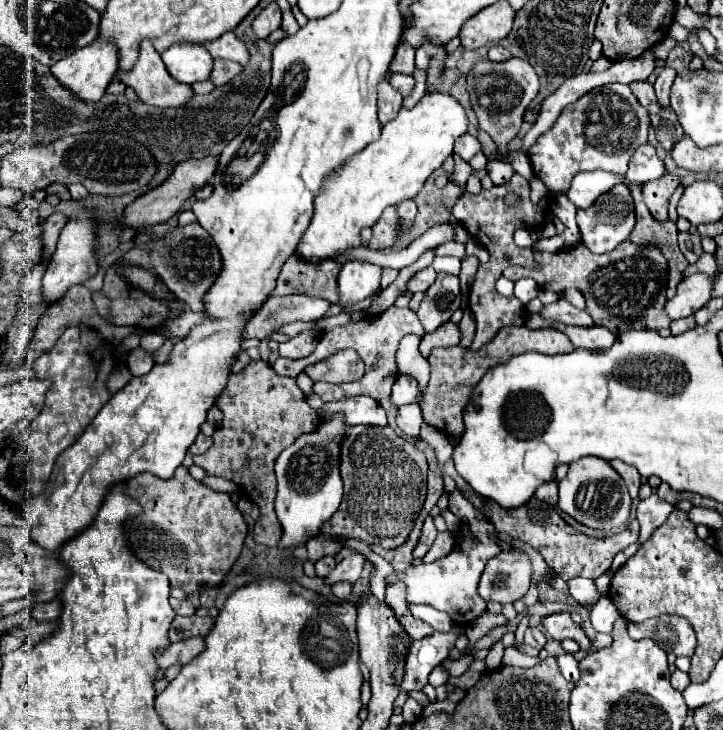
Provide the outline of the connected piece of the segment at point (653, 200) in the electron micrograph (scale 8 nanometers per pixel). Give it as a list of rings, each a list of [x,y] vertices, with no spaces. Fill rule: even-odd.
[[[666,171],[666,175],[662,175],[662,179],[654,179],[654,181],[642,185],[644,203],[648,205],[650,213],[656,219],[668,217],[668,201],[678,185],[680,185],[680,177],[670,171]]]

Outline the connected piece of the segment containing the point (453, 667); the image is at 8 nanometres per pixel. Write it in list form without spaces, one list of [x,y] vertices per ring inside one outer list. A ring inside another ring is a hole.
[[[472,655],[464,657],[464,661],[450,661],[450,659],[446,659],[442,665],[450,671],[450,675],[462,675],[462,673],[466,673],[466,671],[470,669],[470,665],[472,665]]]

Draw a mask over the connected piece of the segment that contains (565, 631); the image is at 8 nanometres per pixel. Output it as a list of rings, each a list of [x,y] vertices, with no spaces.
[[[556,613],[556,615],[548,615],[542,619],[544,627],[548,629],[548,633],[562,641],[562,639],[574,639],[582,651],[590,651],[592,649],[592,641],[588,639],[588,635],[584,633],[584,629],[580,625],[576,625],[570,619],[570,613]]]

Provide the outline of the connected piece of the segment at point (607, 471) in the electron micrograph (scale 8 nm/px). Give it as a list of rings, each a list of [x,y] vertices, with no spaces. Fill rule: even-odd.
[[[582,457],[570,463],[568,475],[558,481],[558,507],[574,517],[578,523],[588,525],[592,529],[610,531],[614,527],[622,527],[630,515],[630,495],[626,491],[626,483],[612,469],[612,465],[598,457]]]

